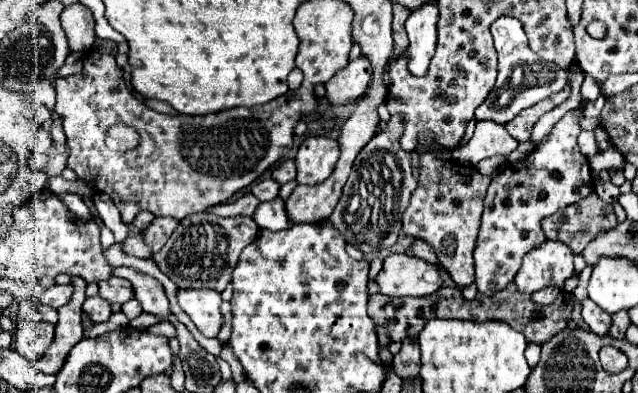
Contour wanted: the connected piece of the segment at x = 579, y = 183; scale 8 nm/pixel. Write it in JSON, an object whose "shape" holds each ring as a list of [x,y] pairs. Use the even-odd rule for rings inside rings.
{"shape":[[[586,103],[568,111],[554,125],[552,133],[544,139],[542,145],[538,145],[522,161],[508,163],[500,173],[492,177],[488,195],[484,199],[484,213],[474,249],[476,285],[480,293],[494,295],[514,279],[522,265],[522,257],[546,239],[540,227],[540,221],[546,215],[552,215],[560,207],[572,205],[592,193],[594,183],[588,159],[580,153],[578,147],[584,107]]]}

